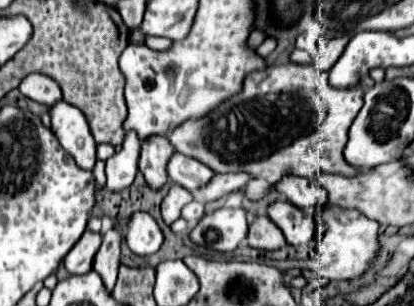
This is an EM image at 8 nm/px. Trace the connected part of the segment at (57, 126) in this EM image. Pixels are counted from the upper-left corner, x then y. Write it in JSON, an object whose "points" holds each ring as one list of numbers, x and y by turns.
{"points":[[57,102,51,108,51,132,57,136,63,150,75,160,75,164,83,170,93,170,97,162,95,140,89,132,89,124,83,112,67,102]]}

